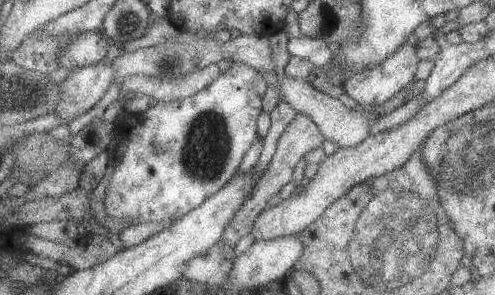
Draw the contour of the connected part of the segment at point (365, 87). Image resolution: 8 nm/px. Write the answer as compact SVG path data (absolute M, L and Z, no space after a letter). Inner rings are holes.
M403 44L376 68L365 68L350 76L341 85L342 90L360 107L380 106L415 79L417 62L415 49Z

